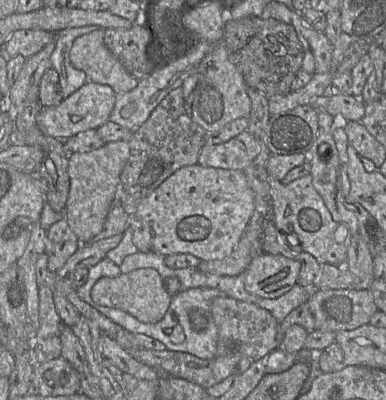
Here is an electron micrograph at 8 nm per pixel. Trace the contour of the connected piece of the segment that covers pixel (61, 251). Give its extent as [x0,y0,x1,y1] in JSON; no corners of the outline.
[45,218,81,273]

